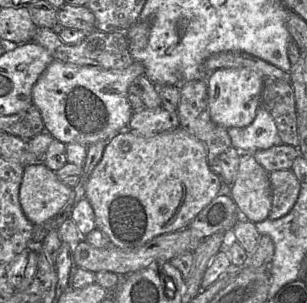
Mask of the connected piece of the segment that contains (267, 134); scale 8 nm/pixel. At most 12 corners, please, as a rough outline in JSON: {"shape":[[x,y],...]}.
{"shape":[[259,106],[250,125],[227,130],[232,146],[253,154],[283,143]]}

